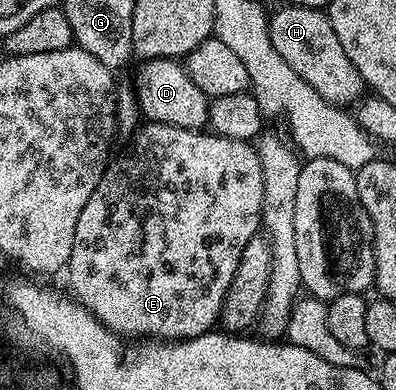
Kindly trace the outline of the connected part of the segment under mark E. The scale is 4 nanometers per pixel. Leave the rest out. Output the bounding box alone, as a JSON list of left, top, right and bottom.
[65,122,263,342]

